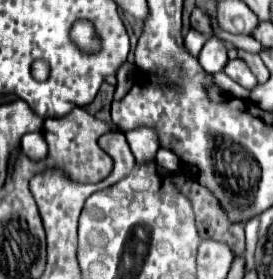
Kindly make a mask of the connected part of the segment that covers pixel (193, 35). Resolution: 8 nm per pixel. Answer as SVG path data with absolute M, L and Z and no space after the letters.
M189 30L189 34L185 36L185 48L189 50L189 54L191 54L191 56L197 56L197 54L200 53L207 38L209 38L209 36L199 36L197 32Z

